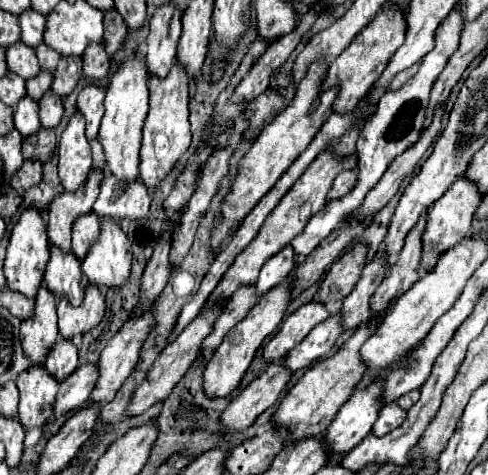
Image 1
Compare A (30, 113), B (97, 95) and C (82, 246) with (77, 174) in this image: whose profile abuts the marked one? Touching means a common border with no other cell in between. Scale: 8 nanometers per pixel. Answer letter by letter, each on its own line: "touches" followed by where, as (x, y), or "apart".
A: apart
B: touches (85, 125)
C: apart

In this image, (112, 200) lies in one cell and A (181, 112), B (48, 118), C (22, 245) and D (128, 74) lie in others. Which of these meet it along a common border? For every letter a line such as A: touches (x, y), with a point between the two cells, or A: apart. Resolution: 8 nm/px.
A: touches (142, 183)
B: apart
C: apart
D: touches (117, 179)

